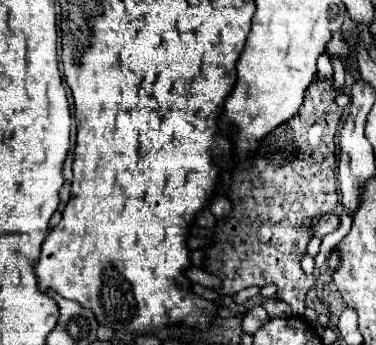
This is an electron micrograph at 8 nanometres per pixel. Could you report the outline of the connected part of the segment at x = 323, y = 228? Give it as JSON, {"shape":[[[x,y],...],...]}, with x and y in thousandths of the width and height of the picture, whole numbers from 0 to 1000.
{"shape":[[[864,620],[864,626],[854,626],[843,643],[838,643],[838,655],[832,655],[832,667],[843,672],[843,678],[854,678],[854,684],[864,684],[864,678],[875,678],[875,672],[891,672],[896,661],[902,661],[902,626],[891,626],[891,620]]]}

